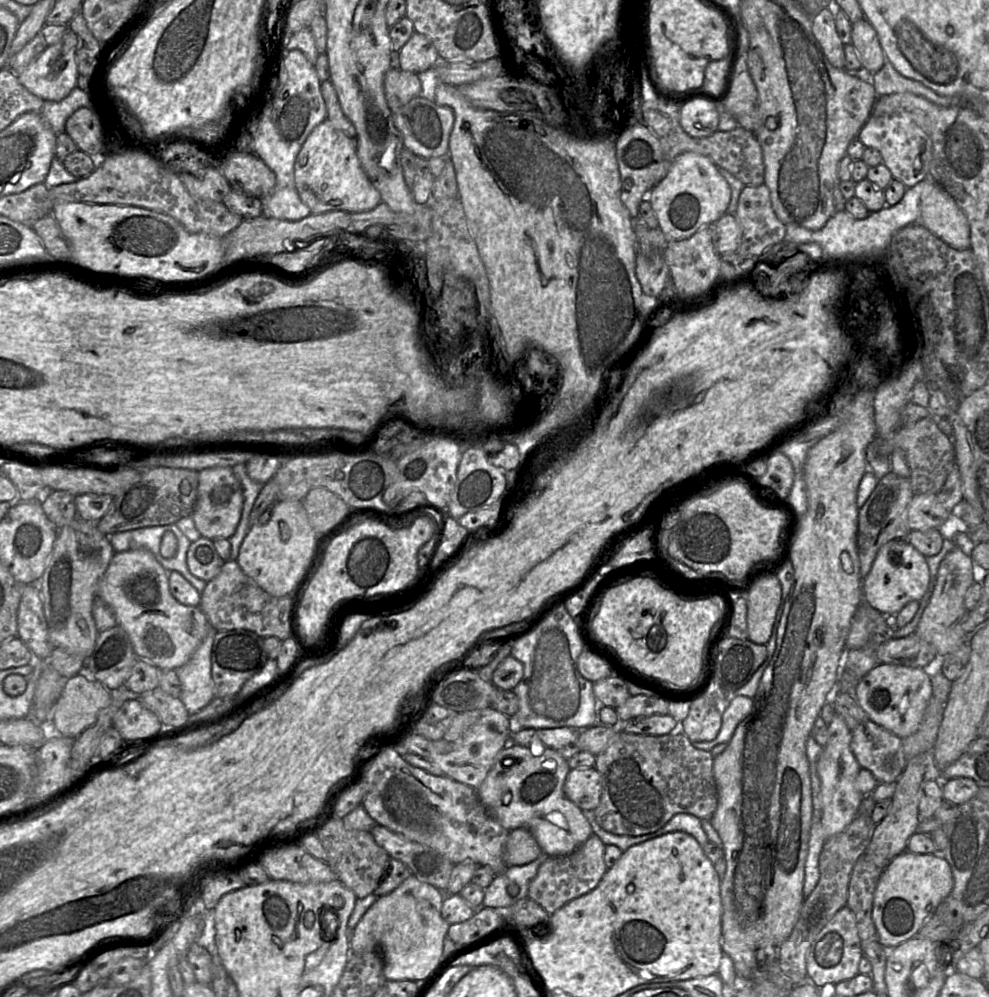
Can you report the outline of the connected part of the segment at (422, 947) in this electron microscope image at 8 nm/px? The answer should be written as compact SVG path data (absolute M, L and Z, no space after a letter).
M414 875L407 877L396 889L378 897L351 931L350 952L362 954L376 952L383 962L386 980L424 979L441 961L444 939L450 926L441 916L444 892L420 881Z

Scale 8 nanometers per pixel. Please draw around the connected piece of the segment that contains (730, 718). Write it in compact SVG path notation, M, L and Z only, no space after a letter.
M732 696L722 712L722 727L718 736L709 742L691 742L692 745L704 751L712 750L716 745L729 743L738 726L752 711L753 698L747 696Z

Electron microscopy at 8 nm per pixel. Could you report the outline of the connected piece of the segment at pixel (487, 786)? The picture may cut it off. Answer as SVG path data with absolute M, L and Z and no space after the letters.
M509 743L498 752L491 769L476 791L485 808L502 827L508 831L525 828L534 836L543 853L549 856L565 856L580 847L593 834L582 810L563 792L570 770L567 759L551 748L535 747L533 752L528 746Z

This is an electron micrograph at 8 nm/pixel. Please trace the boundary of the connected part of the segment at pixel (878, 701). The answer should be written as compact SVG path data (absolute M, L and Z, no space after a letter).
M877 664L857 683L855 697L871 721L903 739L919 729L932 697L932 685L923 669Z

